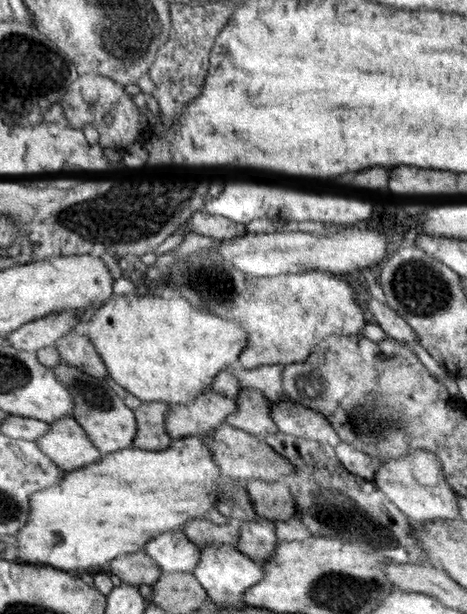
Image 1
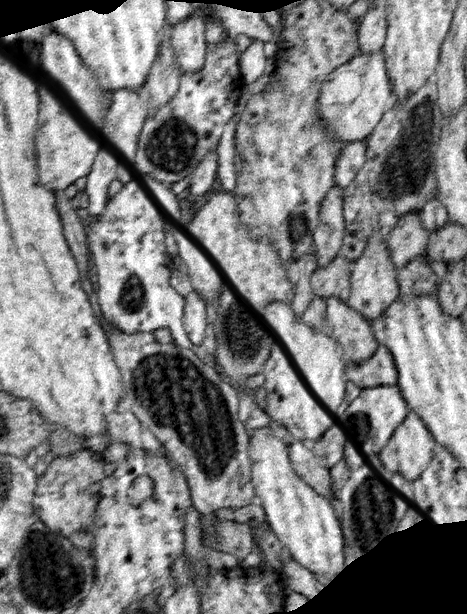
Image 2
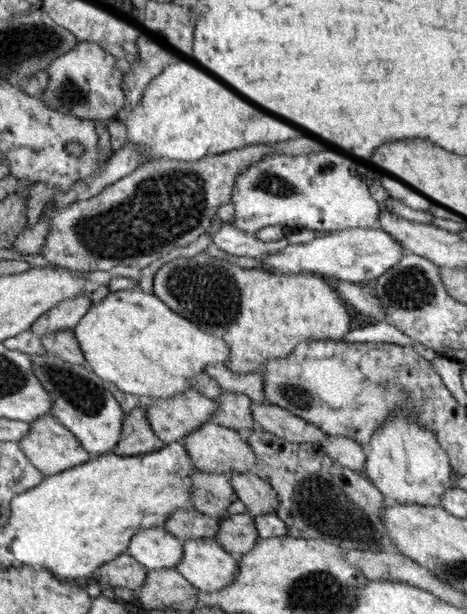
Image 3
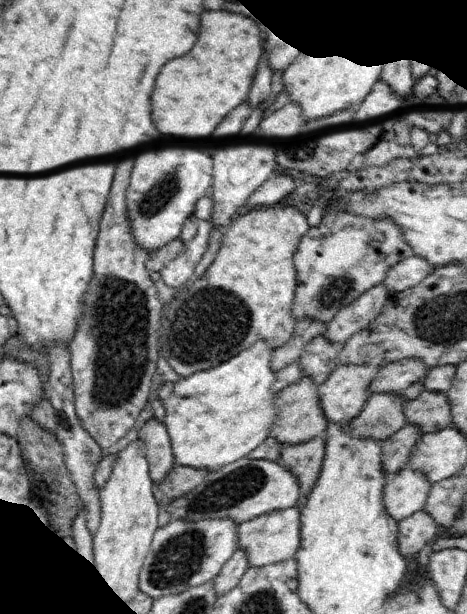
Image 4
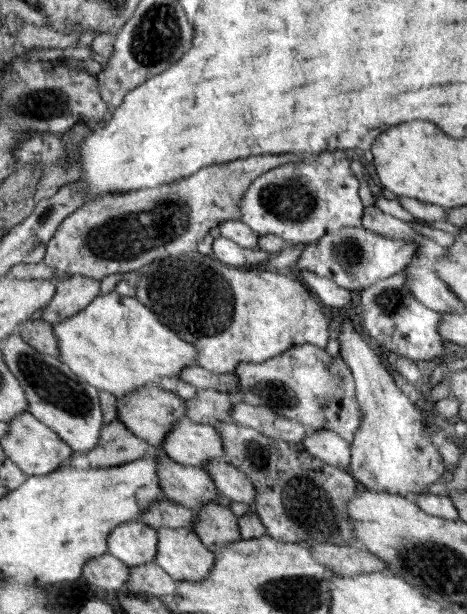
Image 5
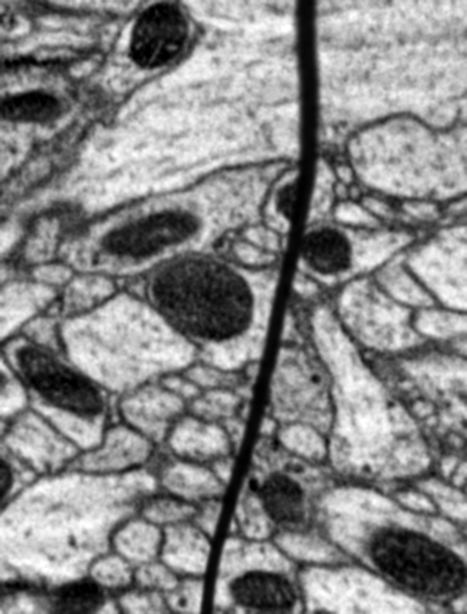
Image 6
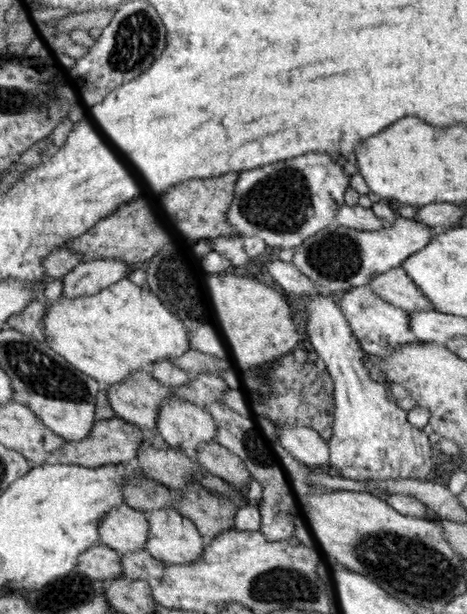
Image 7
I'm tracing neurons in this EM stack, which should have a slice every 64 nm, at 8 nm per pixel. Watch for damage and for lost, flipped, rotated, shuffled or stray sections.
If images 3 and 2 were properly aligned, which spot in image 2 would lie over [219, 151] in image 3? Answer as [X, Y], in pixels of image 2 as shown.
[111, 352]

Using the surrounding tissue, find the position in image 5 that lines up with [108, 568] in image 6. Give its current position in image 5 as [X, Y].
[94, 566]

